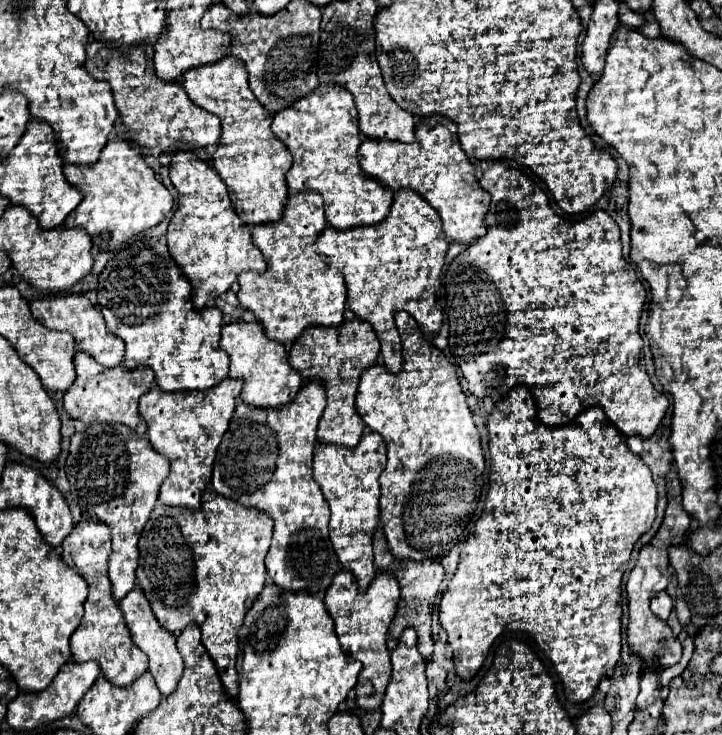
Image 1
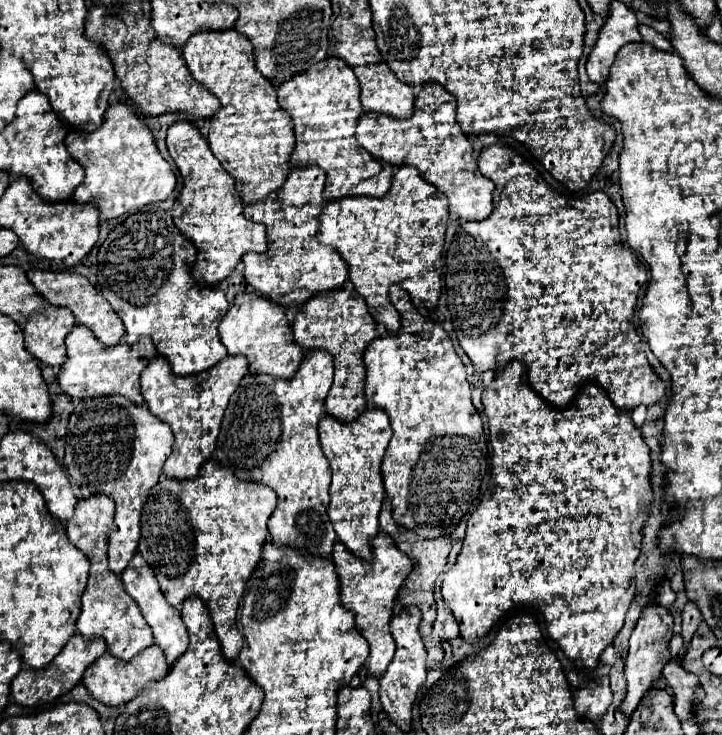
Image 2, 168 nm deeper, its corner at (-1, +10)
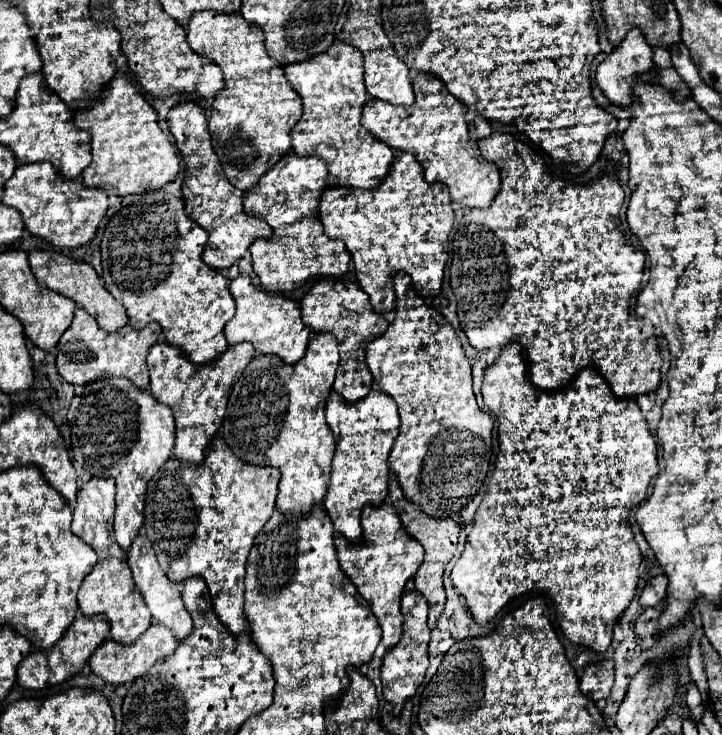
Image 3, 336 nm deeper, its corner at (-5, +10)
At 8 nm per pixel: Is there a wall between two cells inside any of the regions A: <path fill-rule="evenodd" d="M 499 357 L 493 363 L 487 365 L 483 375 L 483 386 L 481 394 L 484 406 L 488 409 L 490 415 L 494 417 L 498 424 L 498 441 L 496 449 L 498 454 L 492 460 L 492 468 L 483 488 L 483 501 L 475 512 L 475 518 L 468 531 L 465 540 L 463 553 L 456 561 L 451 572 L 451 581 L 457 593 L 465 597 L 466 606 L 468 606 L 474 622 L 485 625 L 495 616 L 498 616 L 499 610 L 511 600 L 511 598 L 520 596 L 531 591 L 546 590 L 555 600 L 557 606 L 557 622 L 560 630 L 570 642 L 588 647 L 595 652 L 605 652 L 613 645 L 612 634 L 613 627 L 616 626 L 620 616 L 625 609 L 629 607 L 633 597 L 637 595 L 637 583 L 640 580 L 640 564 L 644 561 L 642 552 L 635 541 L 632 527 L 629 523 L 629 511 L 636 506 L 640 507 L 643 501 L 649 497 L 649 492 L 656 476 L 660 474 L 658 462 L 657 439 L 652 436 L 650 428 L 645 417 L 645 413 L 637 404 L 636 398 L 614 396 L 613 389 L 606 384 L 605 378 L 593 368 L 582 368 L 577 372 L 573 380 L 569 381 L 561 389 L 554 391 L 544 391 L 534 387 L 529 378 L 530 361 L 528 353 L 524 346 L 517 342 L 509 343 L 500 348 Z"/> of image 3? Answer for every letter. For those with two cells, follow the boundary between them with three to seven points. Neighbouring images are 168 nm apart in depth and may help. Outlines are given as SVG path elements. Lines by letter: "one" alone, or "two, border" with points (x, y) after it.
A: one

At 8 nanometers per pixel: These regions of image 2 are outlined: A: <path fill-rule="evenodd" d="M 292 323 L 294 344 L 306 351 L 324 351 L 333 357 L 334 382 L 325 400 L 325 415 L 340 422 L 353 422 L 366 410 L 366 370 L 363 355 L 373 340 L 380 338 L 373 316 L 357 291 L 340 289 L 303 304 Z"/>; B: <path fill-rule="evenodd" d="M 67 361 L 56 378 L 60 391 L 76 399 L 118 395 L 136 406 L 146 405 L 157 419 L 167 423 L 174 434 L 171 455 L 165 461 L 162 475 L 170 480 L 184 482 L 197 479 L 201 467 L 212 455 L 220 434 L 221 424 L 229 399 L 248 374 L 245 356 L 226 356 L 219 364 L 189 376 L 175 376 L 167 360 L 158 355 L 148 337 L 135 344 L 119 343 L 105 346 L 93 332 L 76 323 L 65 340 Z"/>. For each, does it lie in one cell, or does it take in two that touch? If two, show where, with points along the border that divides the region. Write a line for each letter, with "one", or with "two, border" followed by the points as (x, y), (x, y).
A: one
B: two, border (157, 354), (142, 370), (139, 377), (139, 390), (145, 404)

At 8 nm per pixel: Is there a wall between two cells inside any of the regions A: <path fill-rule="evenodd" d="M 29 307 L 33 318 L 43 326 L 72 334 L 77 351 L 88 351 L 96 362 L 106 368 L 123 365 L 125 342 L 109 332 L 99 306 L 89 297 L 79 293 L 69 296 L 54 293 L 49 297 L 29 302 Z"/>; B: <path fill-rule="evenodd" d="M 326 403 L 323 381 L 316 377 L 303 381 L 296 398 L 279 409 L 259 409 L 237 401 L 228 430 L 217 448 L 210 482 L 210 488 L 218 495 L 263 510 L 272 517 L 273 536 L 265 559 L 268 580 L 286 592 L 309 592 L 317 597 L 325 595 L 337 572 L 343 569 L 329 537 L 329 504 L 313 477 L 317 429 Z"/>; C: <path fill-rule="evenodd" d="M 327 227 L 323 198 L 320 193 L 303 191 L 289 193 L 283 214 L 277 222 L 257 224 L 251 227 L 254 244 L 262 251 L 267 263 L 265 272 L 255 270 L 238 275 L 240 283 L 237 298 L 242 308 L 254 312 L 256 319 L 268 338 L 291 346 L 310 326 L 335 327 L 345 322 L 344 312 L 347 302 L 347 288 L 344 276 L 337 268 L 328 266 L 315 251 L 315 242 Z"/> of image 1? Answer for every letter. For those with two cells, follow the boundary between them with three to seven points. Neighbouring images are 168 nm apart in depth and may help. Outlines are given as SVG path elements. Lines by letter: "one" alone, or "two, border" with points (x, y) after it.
A: one
B: one
C: one

